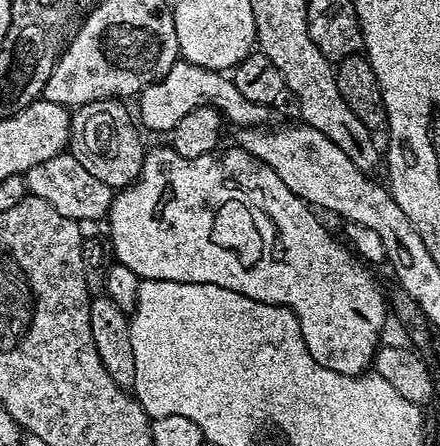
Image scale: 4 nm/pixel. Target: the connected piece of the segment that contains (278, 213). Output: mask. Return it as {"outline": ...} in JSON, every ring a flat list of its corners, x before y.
{"outline":[[170,147,155,149,146,154,143,158,141,175,135,180,133,185,118,190,111,199,111,211,105,218,105,225,111,228,111,241,109,249,114,260,118,264,129,267,140,279,144,281,172,281,173,283,213,283,217,287,225,287,229,291,237,291,249,299,257,299,261,303,270,305,284,305,286,309,291,309,293,315,299,320,301,335,305,339,305,347,309,355,323,369,337,371,341,375,357,377,368,372,367,369,375,361,375,351,380,348,381,340,379,336,383,333,383,324,389,321,388,294,385,289,379,286,379,281,374,277,372,270,355,255,350,248,339,246,339,241,319,222,320,214,306,201,302,201,285,183,281,183,277,171,261,159,249,155,244,149,232,147,224,148,222,151,206,153,197,159,185,159,185,155,179,155,177,151]]}

